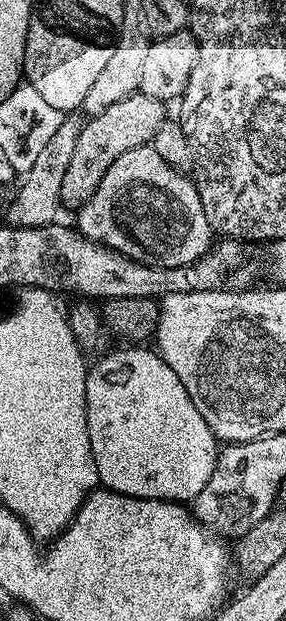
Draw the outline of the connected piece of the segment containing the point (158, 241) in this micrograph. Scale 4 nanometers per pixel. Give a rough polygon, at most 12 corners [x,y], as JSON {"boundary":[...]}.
{"boundary":[[151,145],[123,153],[76,230],[155,267],[215,232],[196,182]]}

